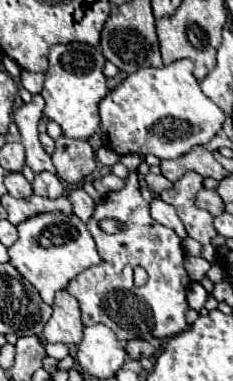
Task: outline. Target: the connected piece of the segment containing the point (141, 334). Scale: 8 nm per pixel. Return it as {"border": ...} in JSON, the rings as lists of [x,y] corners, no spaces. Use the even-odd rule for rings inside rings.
{"border":[[[124,155],[120,159],[120,163],[130,169],[126,187],[122,191],[106,195],[104,203],[96,205],[92,217],[86,223],[90,235],[96,239],[96,247],[104,263],[78,275],[66,289],[80,301],[84,325],[102,323],[110,327],[120,341],[148,337],[166,339],[182,333],[188,325],[186,289],[190,285],[190,279],[184,269],[182,241],[172,229],[160,225],[150,217],[150,205],[142,199],[136,177],[140,161],[142,159],[138,155]],[[104,217],[116,217],[124,223],[124,229],[116,235],[106,235],[102,229],[98,229],[98,221]],[[138,265],[144,267],[150,275],[144,287],[134,287],[132,283],[132,269]]]}

